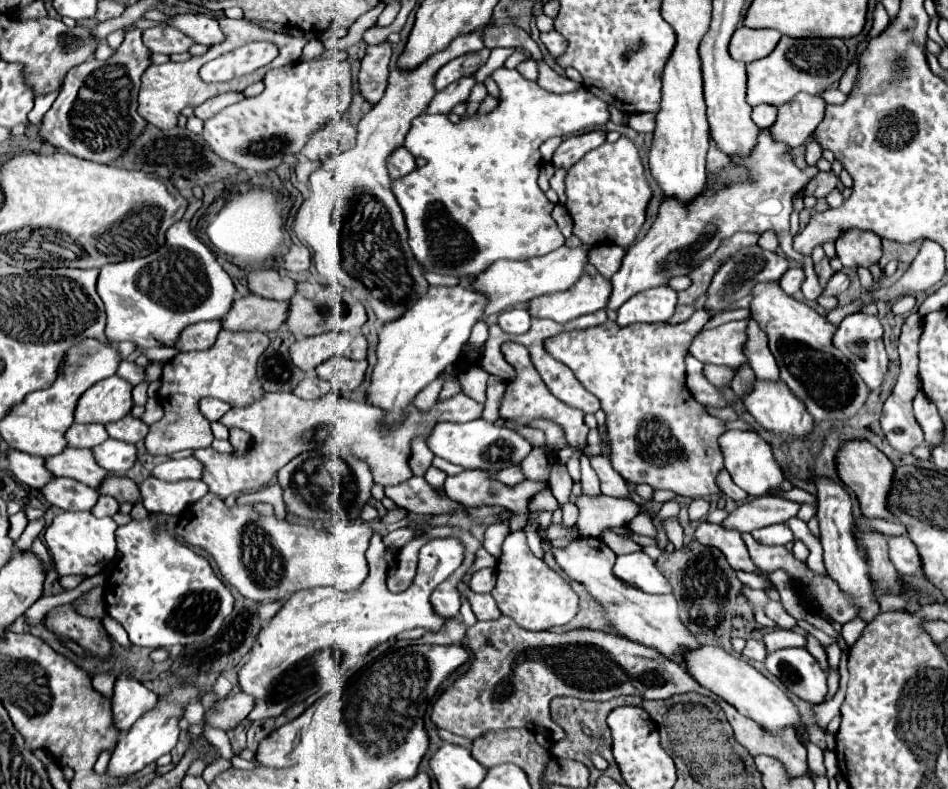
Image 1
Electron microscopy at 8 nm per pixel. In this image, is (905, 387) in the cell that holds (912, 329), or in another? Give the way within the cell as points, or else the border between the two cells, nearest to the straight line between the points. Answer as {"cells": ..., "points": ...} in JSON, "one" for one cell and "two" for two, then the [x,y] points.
{"cells":"one","points":[[908,356]]}

